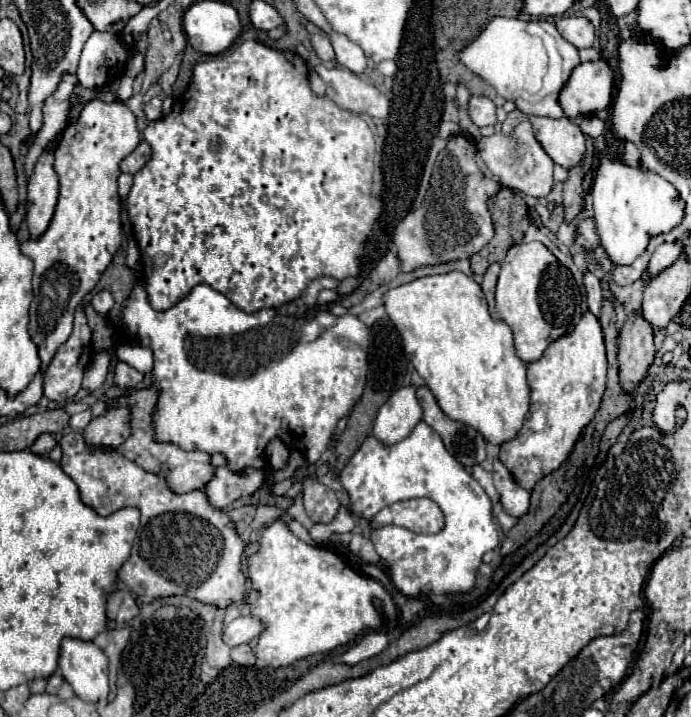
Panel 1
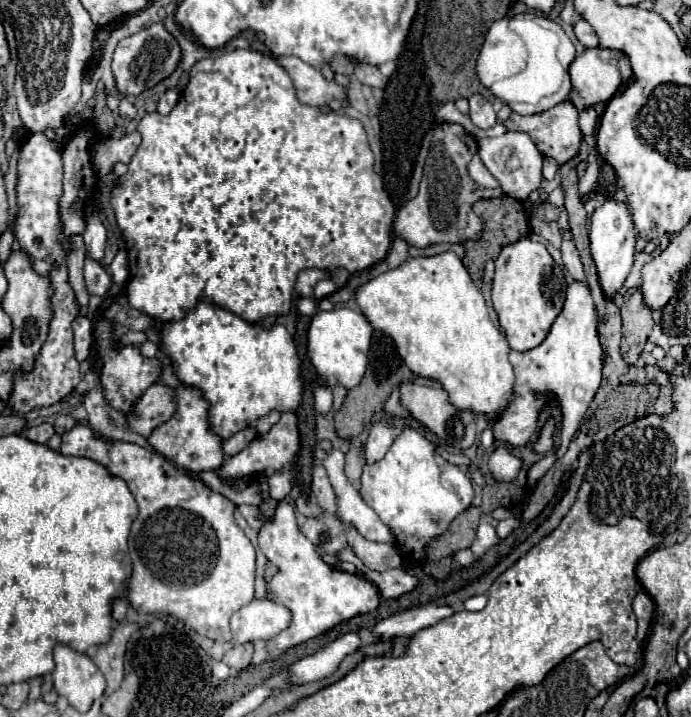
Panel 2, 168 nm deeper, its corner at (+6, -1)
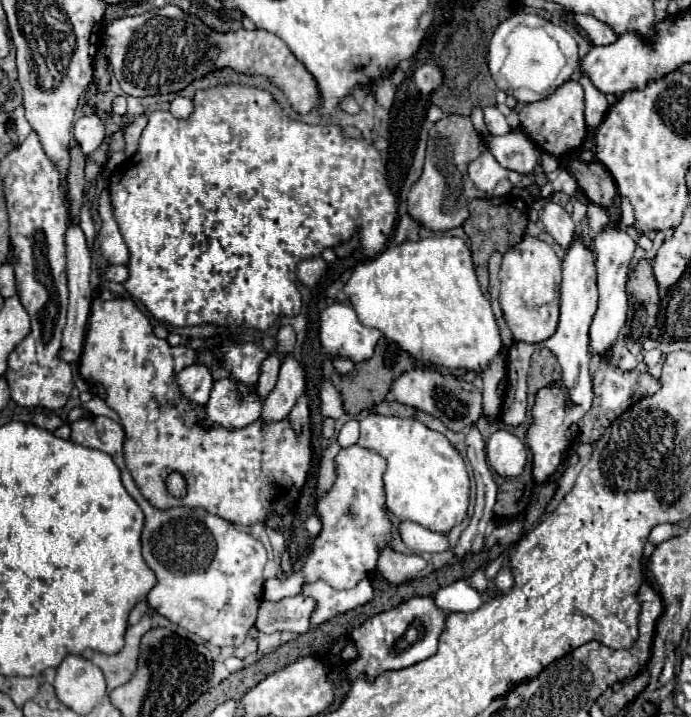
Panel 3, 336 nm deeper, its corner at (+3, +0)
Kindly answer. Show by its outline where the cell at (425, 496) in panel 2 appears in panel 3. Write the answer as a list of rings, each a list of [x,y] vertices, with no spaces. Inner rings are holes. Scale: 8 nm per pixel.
[[[365,416],[357,444],[379,452],[387,460],[383,476],[387,510],[399,520],[411,520],[431,532],[447,534],[467,516],[471,480],[459,452],[449,440],[413,418]]]

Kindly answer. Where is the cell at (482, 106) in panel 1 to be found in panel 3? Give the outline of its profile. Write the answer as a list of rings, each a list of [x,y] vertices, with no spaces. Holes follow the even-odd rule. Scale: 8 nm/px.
[[[485,106],[483,108],[483,116],[485,116],[485,124],[487,124],[487,130],[495,136],[501,136],[501,134],[507,134],[511,128],[505,120],[505,116],[497,110],[497,106]]]

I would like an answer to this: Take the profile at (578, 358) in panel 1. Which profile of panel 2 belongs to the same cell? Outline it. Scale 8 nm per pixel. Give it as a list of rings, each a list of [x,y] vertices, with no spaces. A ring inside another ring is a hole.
[[[574,281],[574,283],[568,285],[562,313],[556,317],[548,337],[534,349],[528,349],[528,351],[522,351],[522,353],[512,351],[510,353],[510,363],[512,363],[514,375],[516,375],[516,379],[514,379],[514,395],[512,395],[512,401],[508,403],[508,407],[502,411],[502,415],[494,423],[494,437],[500,439],[500,443],[508,443],[512,447],[526,445],[530,441],[530,437],[536,433],[536,421],[538,421],[538,413],[540,413],[540,397],[546,397],[546,395],[554,395],[558,399],[560,415],[562,415],[562,443],[560,443],[558,451],[554,455],[546,455],[536,465],[532,465],[532,469],[528,471],[528,487],[534,489],[536,483],[554,465],[554,461],[566,453],[568,443],[574,437],[574,433],[578,431],[578,423],[584,417],[590,401],[594,399],[594,395],[596,395],[596,391],[600,387],[600,379],[602,379],[602,345],[598,341],[598,313],[596,313],[590,289],[588,289],[588,285],[584,281]]]

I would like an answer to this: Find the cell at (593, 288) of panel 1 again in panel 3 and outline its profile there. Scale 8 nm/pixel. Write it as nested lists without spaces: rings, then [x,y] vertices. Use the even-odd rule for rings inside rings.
[[[549,202],[549,204],[543,208],[541,222],[545,224],[545,230],[555,238],[555,242],[557,242],[563,250],[567,250],[567,248],[571,246],[571,242],[575,240],[575,236],[577,236],[577,226],[575,226],[575,222],[571,220],[571,216],[569,216],[559,204]]]

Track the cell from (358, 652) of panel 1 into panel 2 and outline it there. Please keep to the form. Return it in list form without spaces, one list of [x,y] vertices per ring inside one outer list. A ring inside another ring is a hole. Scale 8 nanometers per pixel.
[[[428,603],[420,607],[412,607],[400,613],[390,615],[374,625],[374,635],[378,637],[396,637],[396,635],[414,635],[420,629],[432,627],[444,617],[450,617],[456,609],[448,603]]]

